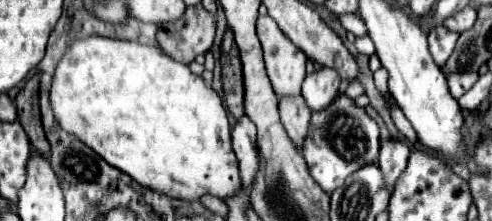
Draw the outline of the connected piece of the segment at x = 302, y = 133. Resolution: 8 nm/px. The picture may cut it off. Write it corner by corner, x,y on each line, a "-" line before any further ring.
303,97
285,99
285,103
279,105
279,113
289,139
297,149
301,149
309,135
309,121
311,121
311,115
309,115
309,109
305,107

